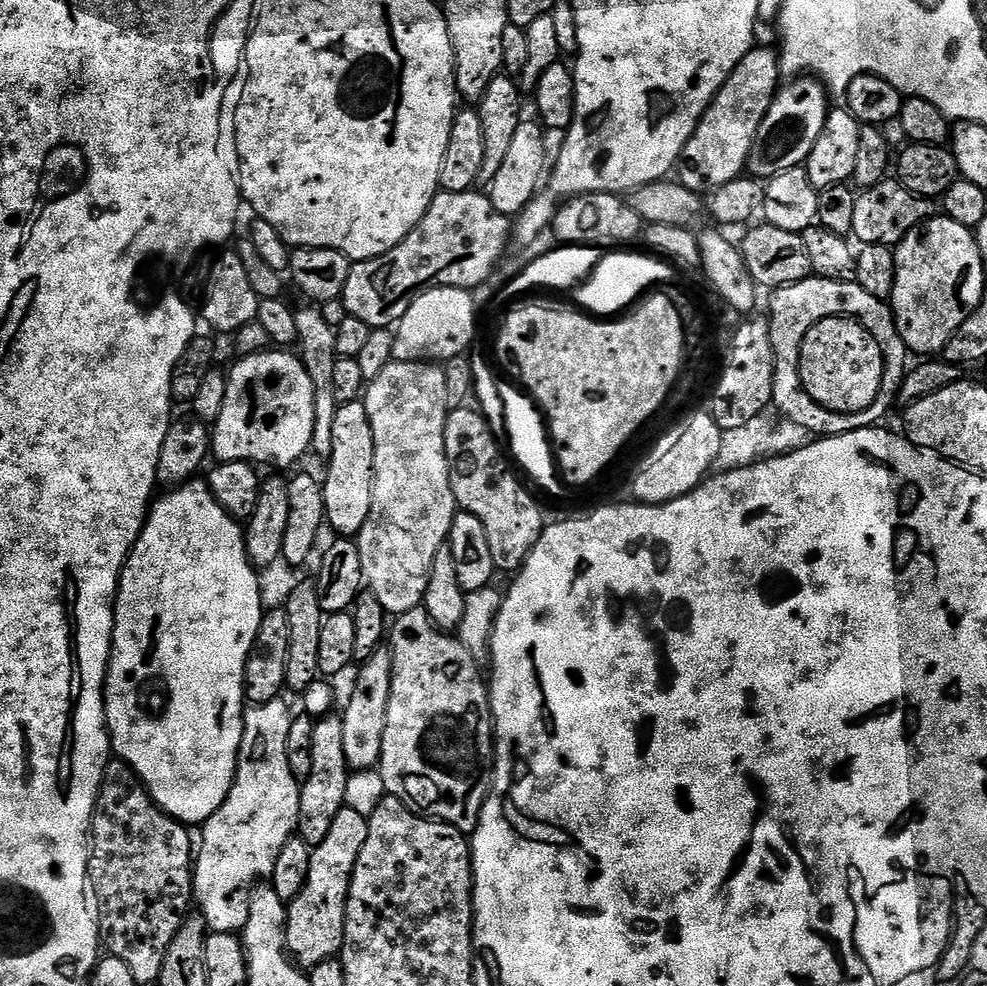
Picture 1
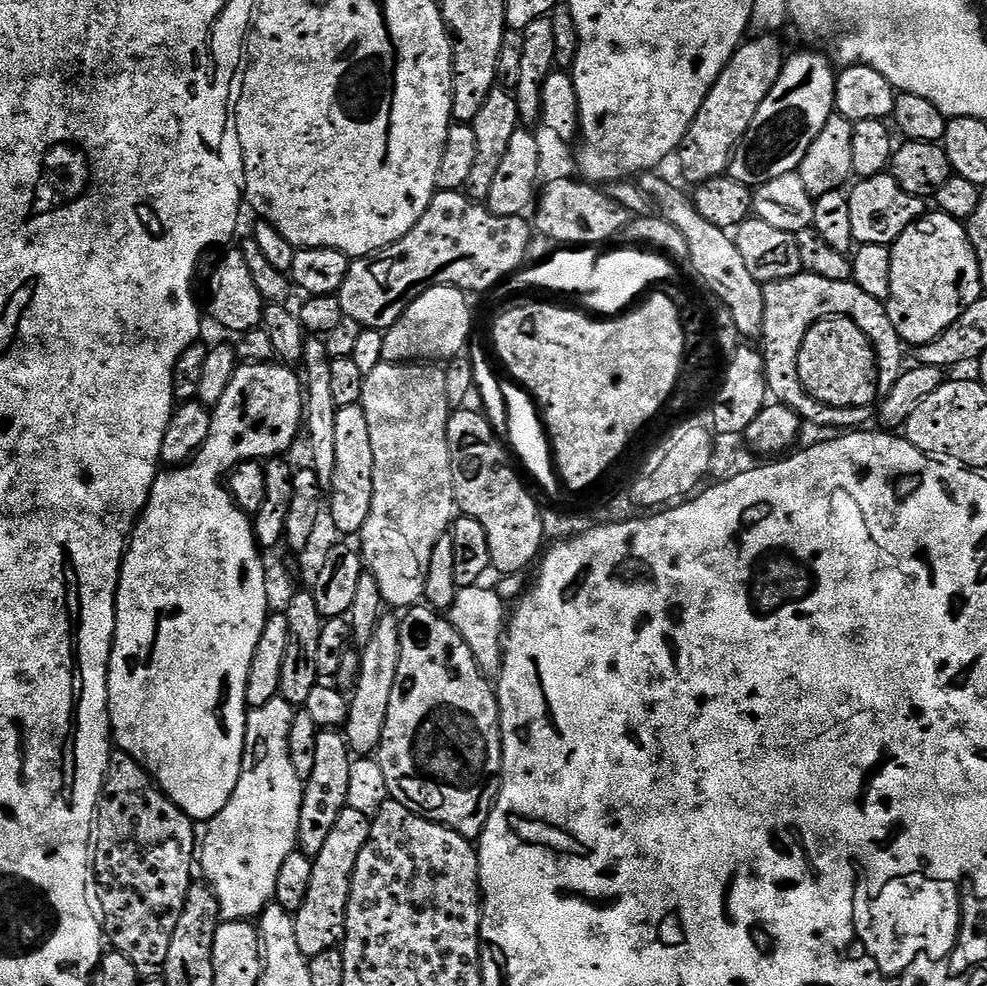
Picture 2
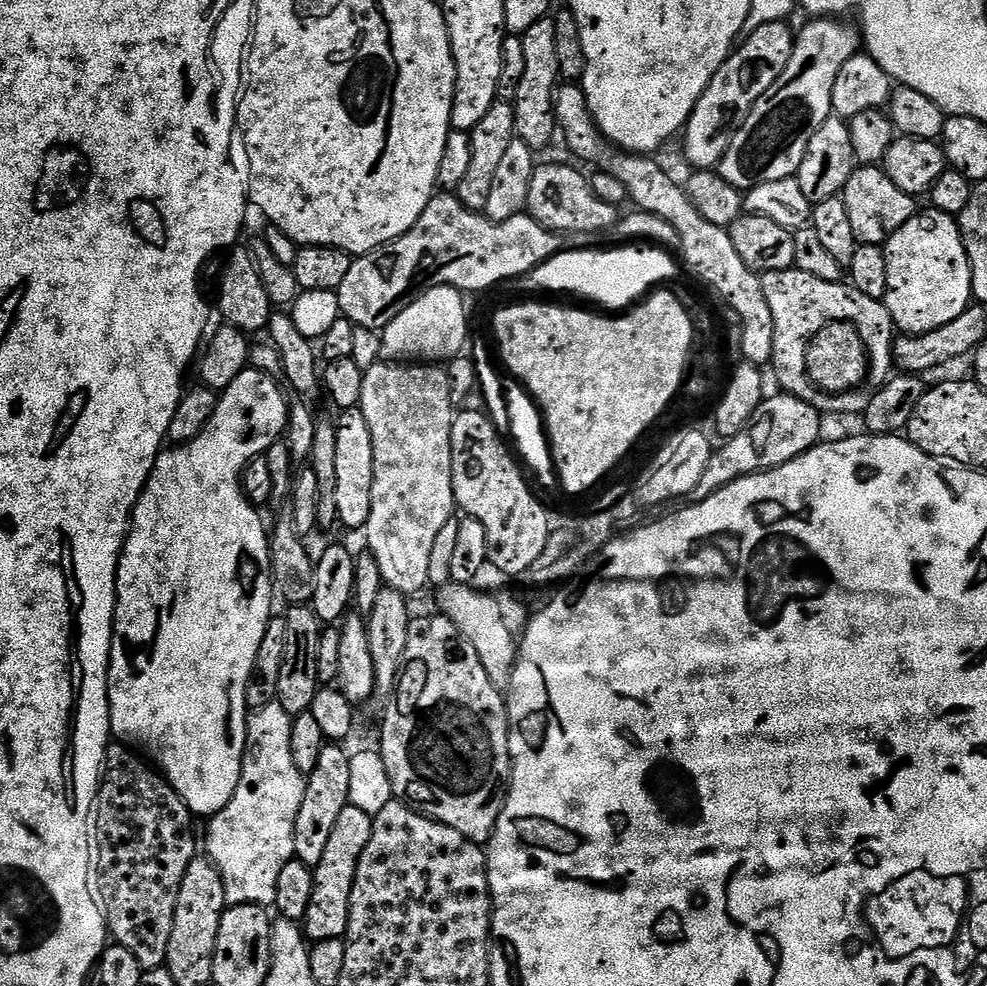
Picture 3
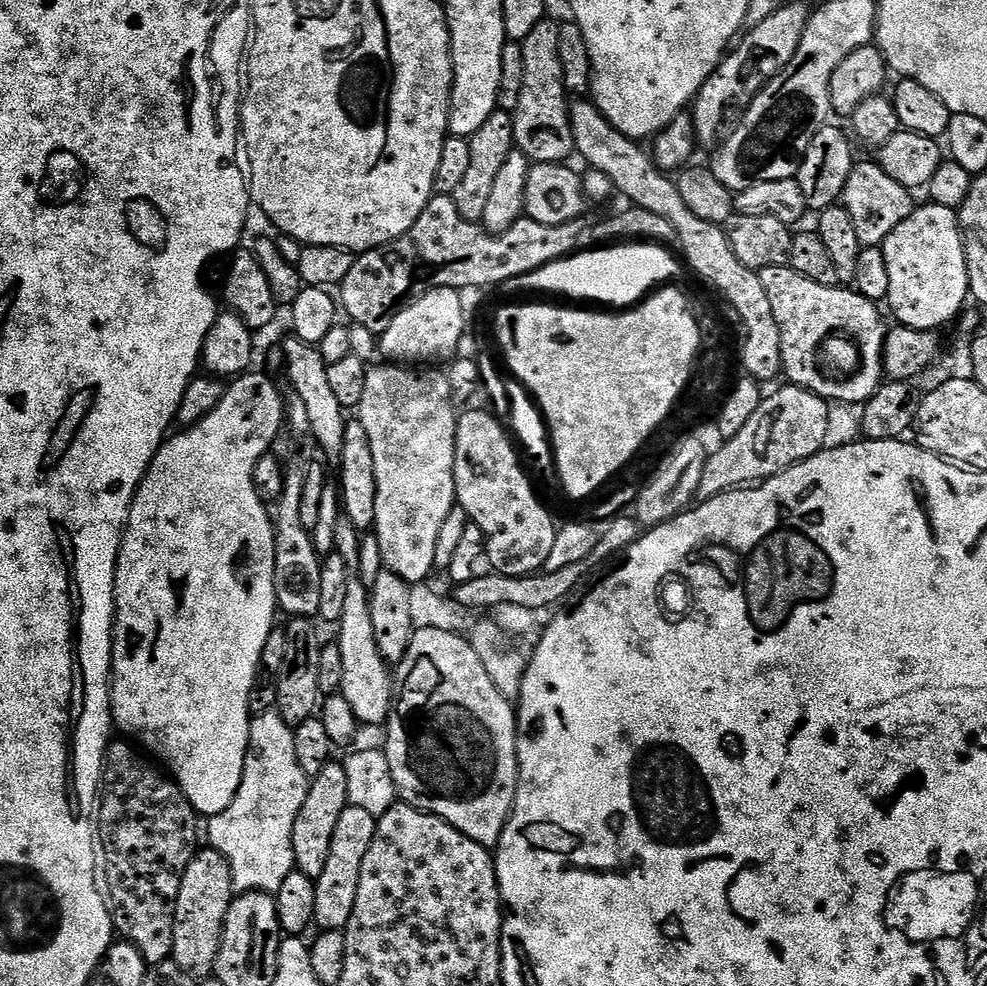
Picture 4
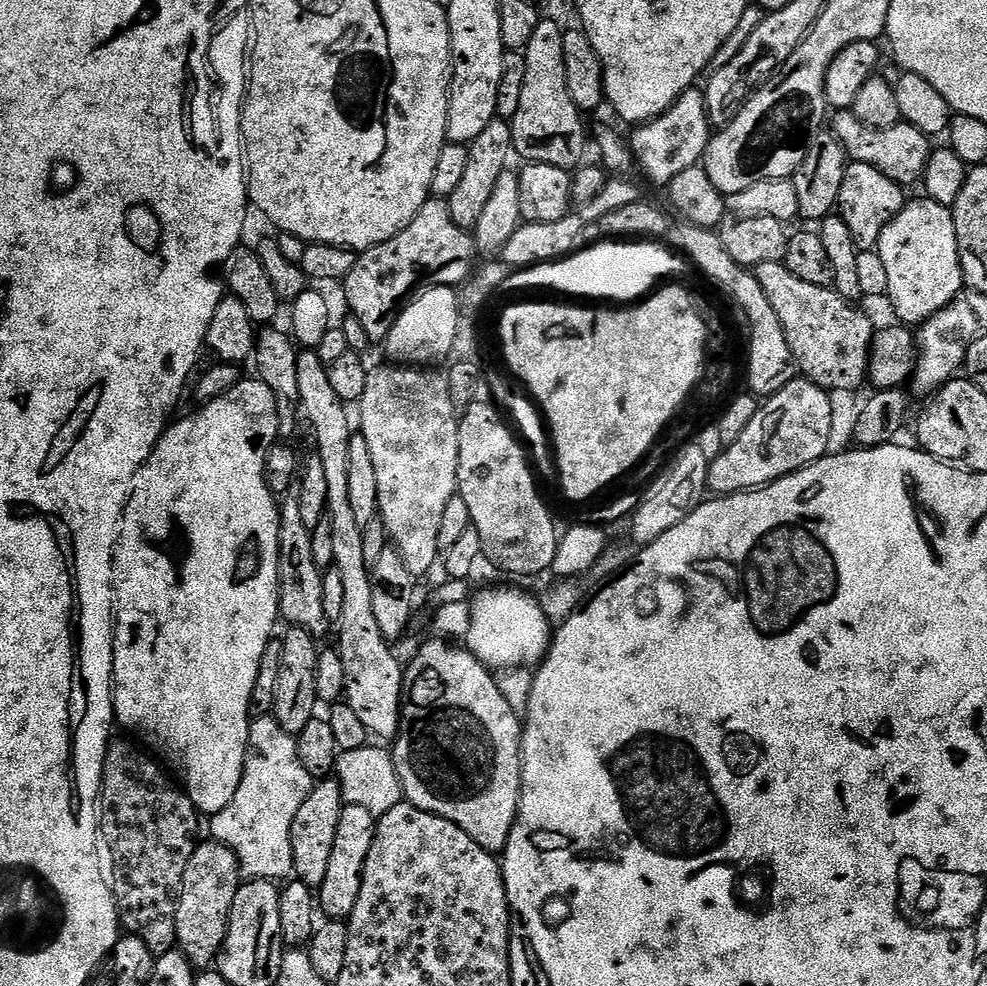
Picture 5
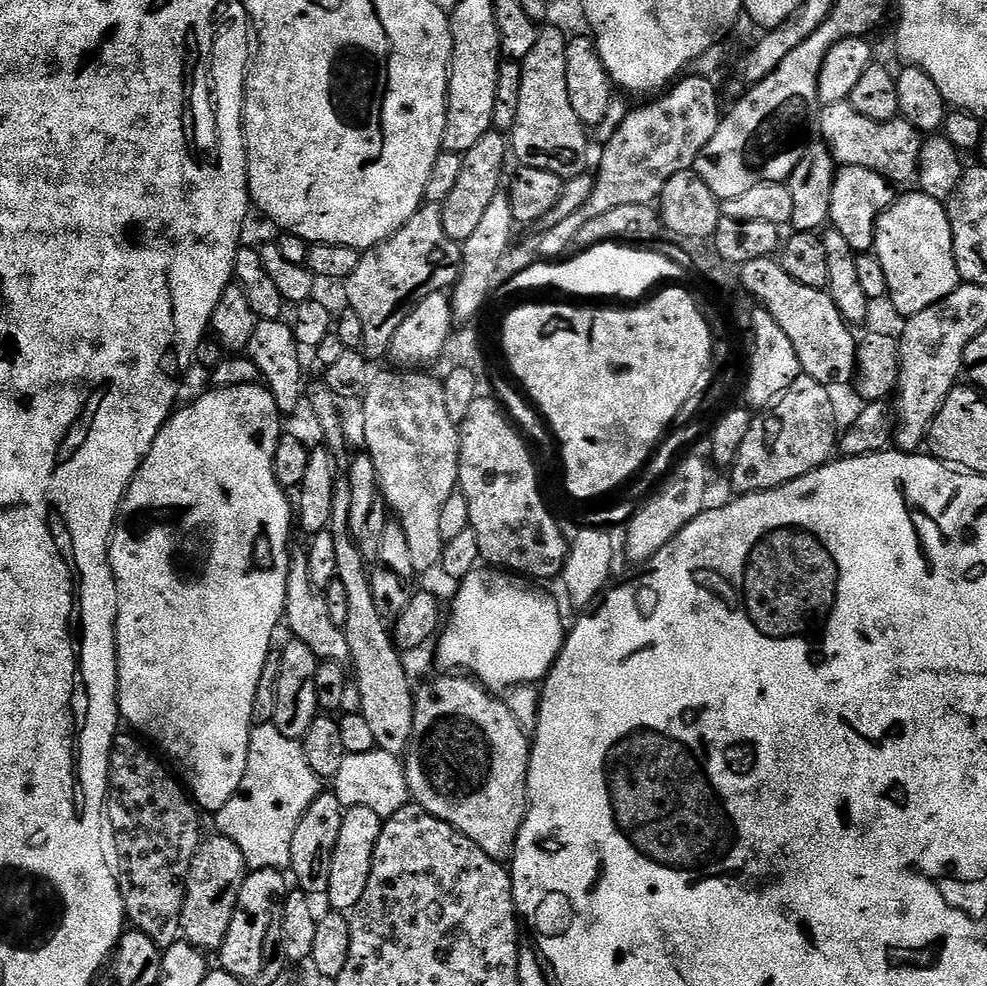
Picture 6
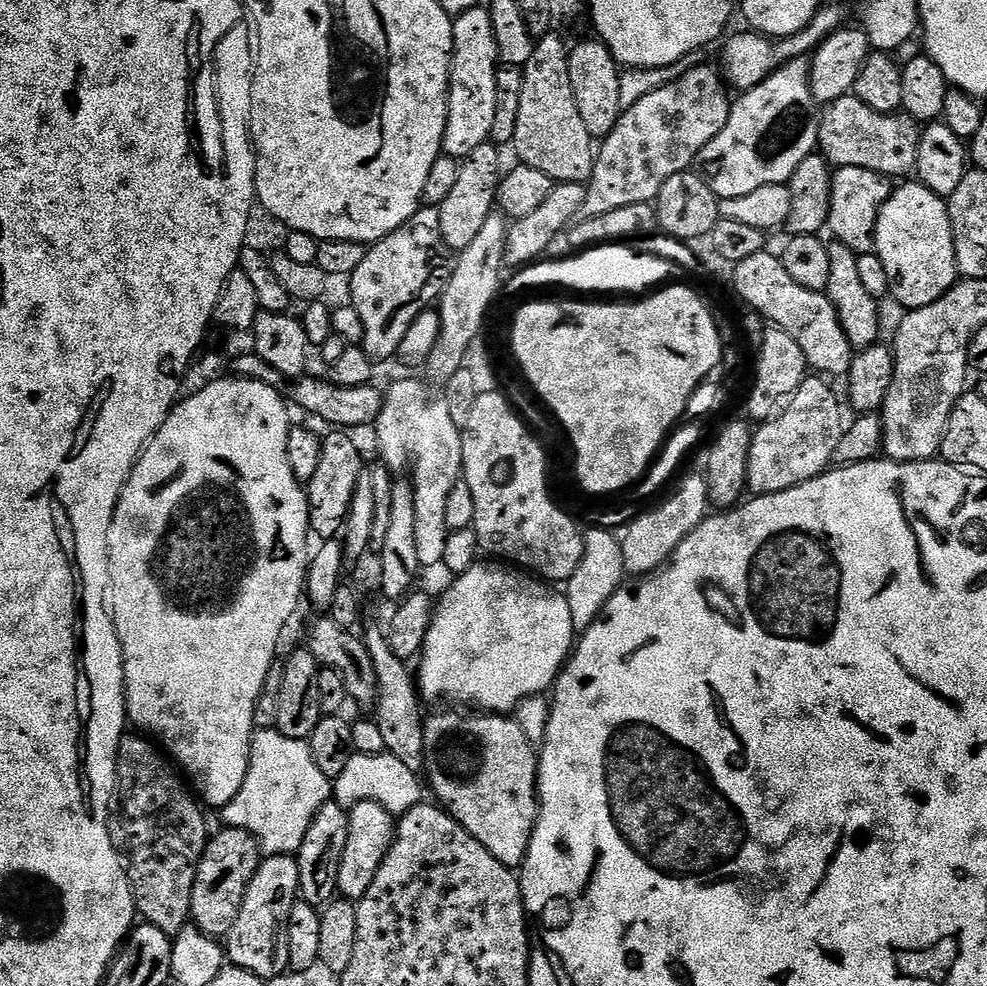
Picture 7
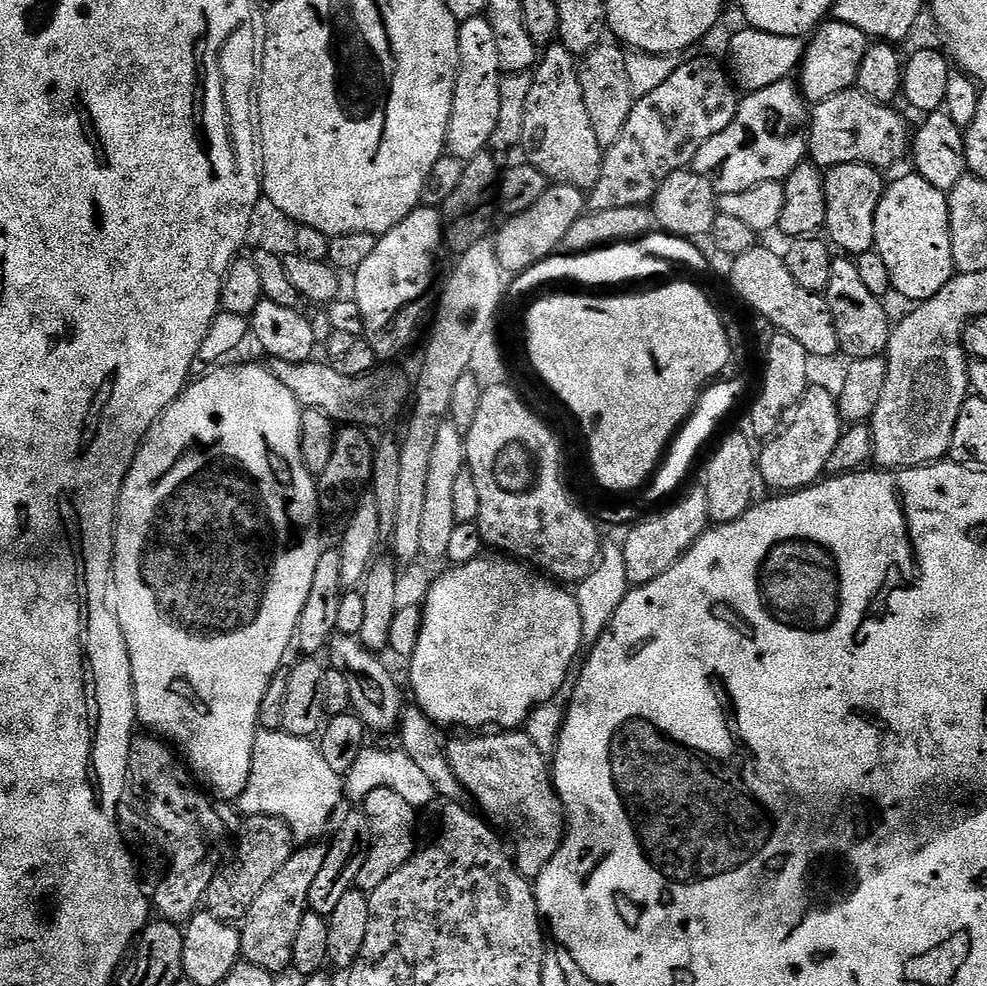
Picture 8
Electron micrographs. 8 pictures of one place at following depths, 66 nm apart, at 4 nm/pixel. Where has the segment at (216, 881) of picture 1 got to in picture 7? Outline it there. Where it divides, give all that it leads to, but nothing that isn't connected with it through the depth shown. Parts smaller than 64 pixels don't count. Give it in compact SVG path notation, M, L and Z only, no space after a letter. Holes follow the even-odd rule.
M275 730L253 731L246 782L222 809L223 823L256 837L265 857L299 853L321 810L333 799L333 785L329 776L318 770L307 740L286 738Z

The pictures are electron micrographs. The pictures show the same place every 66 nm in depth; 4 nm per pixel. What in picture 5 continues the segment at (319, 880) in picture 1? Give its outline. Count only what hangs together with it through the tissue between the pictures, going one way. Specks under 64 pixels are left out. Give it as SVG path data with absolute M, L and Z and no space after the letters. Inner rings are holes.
M345 803L341 807L338 834L334 834L334 850L330 850L326 878L322 878L322 886L318 890L318 908L327 919L347 921L358 903L358 894L362 894L362 870L366 866L366 854L370 854L370 846L374 846L377 823L377 816L366 806Z

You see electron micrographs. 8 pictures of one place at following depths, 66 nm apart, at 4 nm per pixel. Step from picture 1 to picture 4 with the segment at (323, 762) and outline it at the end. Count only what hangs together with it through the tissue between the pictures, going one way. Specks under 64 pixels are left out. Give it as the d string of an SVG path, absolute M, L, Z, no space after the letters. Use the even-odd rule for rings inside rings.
M329 762L321 772L311 777L306 802L302 802L298 818L294 818L292 845L296 859L295 871L306 874L311 880L318 879L326 866L326 858L330 858L330 838L334 838L334 826L338 826L338 818L348 805L344 765L340 762Z

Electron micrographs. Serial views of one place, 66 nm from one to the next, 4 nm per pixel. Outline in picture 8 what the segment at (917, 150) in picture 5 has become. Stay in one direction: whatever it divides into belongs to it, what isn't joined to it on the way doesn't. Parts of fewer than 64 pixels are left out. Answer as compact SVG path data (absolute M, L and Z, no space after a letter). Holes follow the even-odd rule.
M855 87L834 94L811 109L808 122L807 159L821 170L839 164L868 164L871 168L887 170L895 160L910 152L910 128L895 112L895 107L879 104Z

